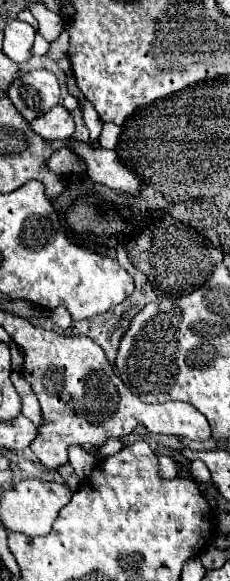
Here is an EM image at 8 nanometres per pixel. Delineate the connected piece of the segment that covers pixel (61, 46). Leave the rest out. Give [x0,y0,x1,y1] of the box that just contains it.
[46,18,70,60]

